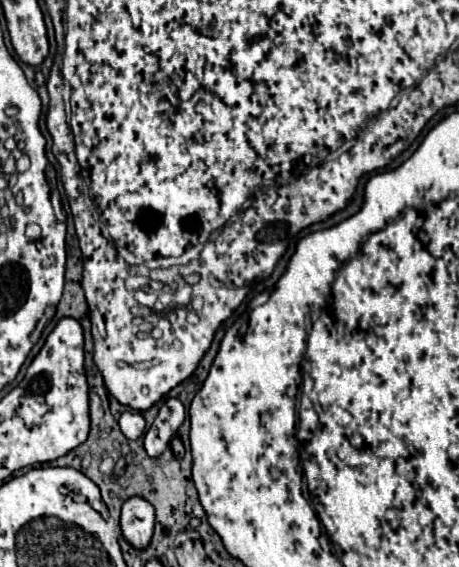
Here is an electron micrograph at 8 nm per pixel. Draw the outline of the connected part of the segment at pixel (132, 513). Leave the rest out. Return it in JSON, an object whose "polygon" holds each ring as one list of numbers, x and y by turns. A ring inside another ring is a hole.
{"polygon":[[129,498,121,508,121,534,135,548,143,550,149,546,155,526,155,508,143,498]]}

